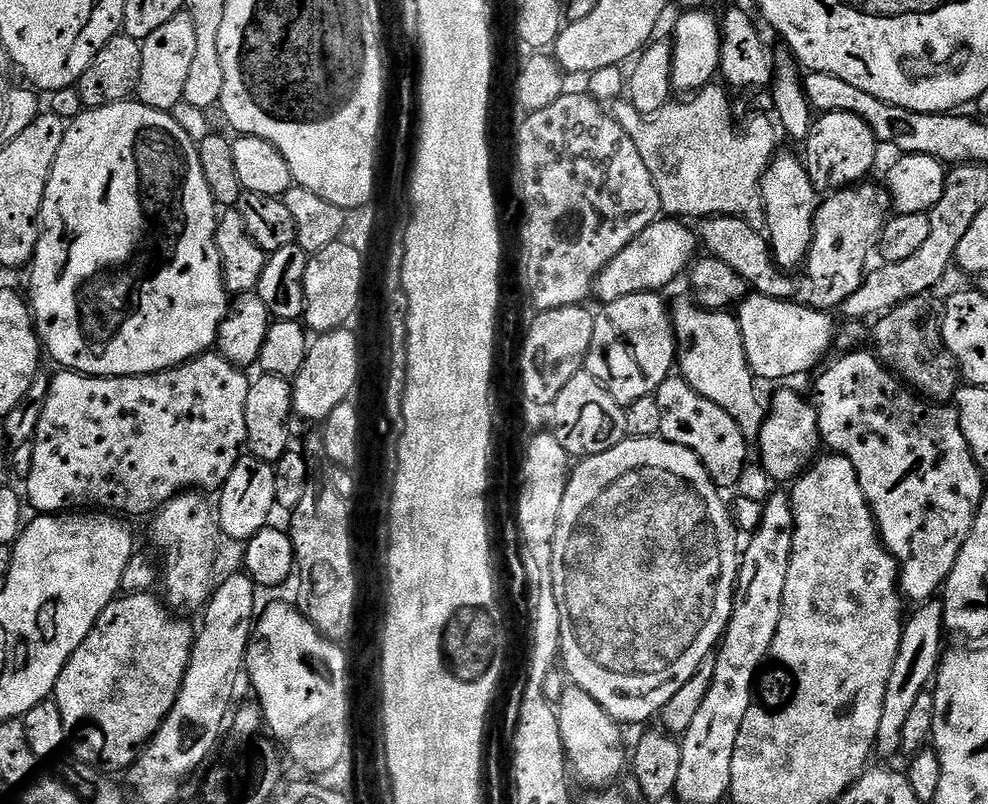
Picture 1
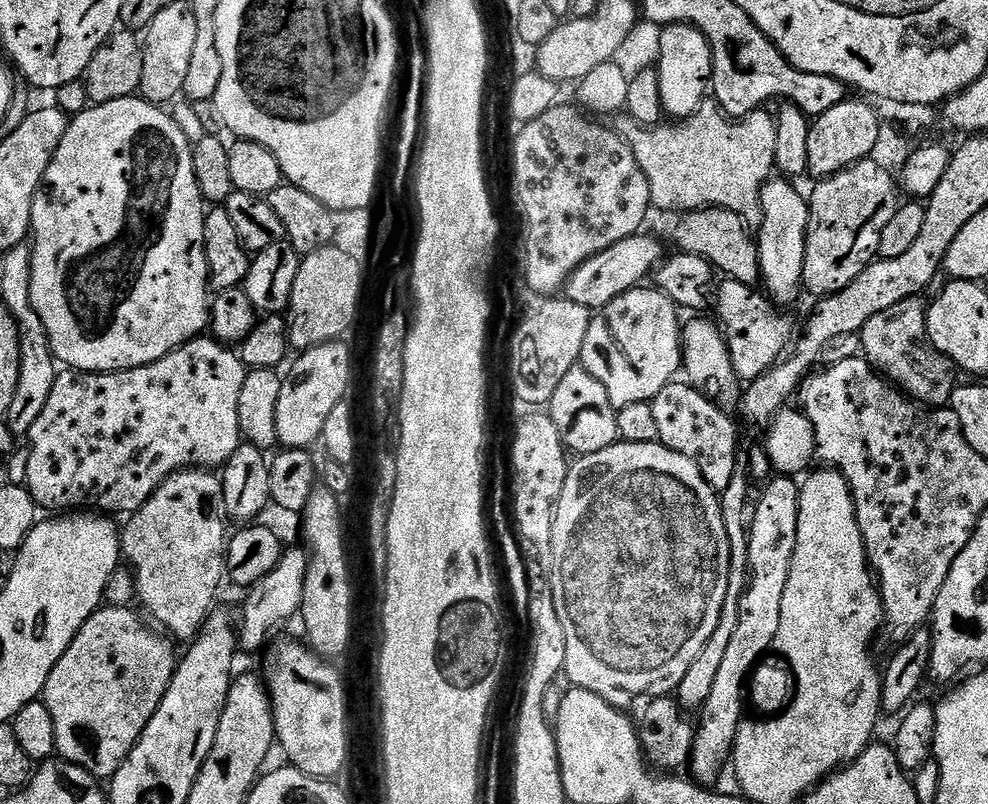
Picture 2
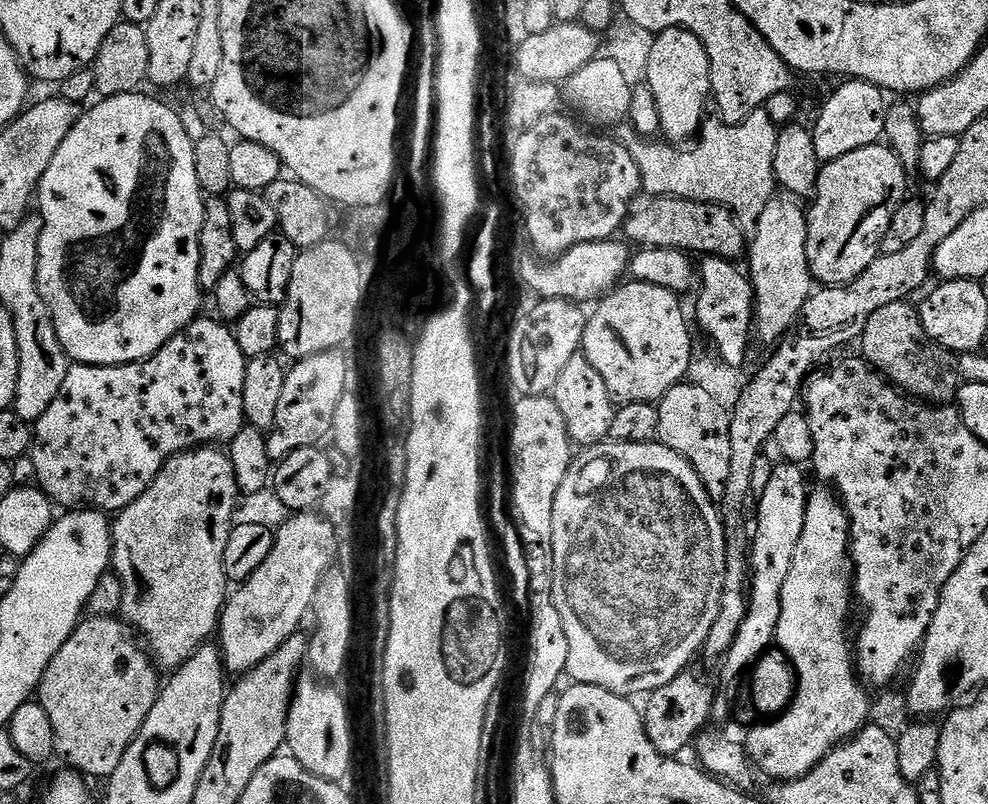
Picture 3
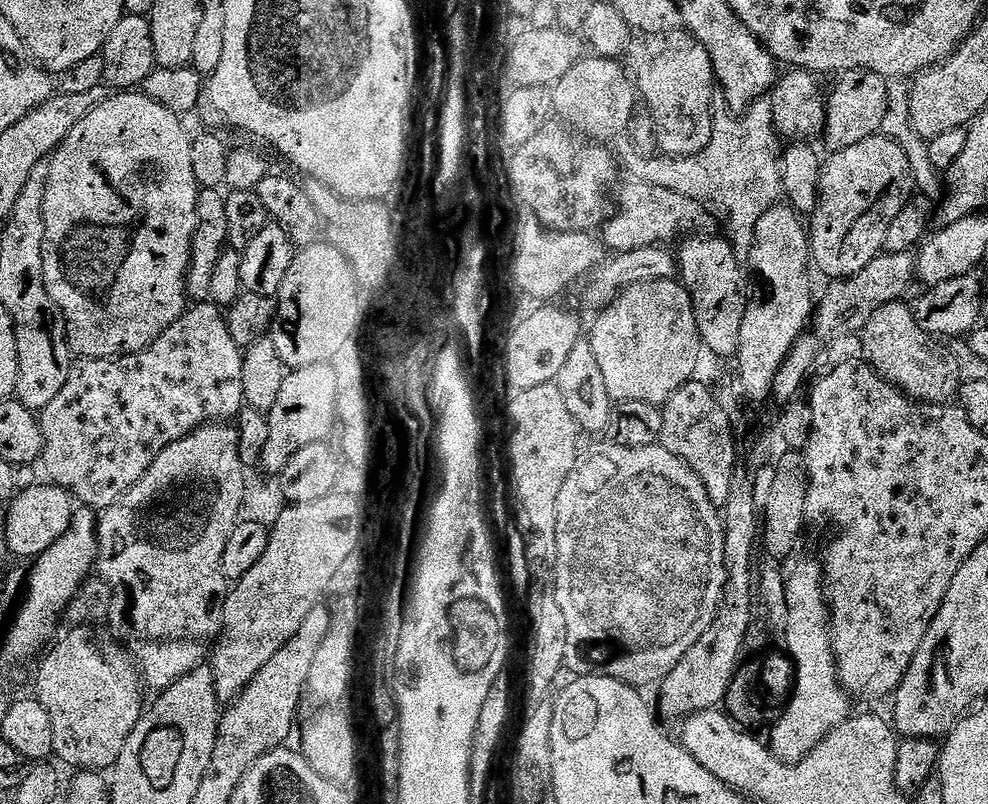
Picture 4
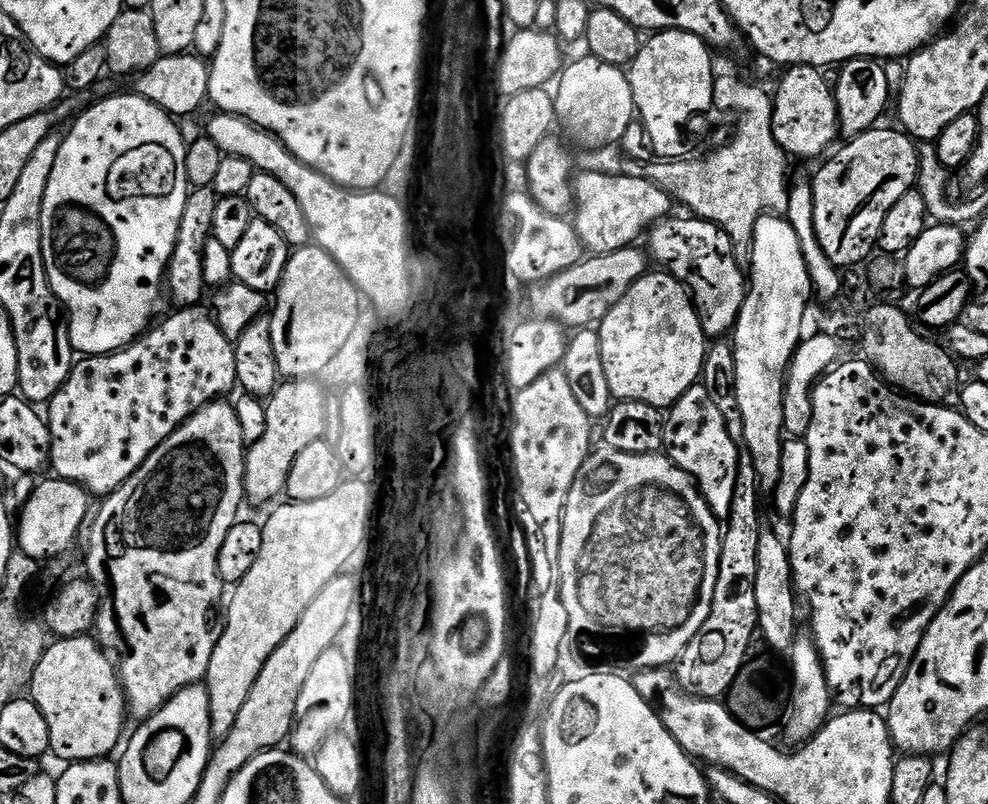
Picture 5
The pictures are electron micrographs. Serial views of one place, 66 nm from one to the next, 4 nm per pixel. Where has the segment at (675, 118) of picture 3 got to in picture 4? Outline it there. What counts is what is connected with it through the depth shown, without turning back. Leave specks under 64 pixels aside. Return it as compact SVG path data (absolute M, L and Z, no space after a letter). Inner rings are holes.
M682 31L666 32L664 35L655 41L656 49L652 52L652 57L645 62L640 68L640 80L638 78L638 96L645 104L647 115L651 116L653 126L656 128L657 146L659 151L663 153L669 160L685 160L694 154L698 154L702 150L706 150L706 146L712 137L712 129L714 127L711 112L712 112L712 88L714 92L714 85L716 84L716 75L712 73L712 63L710 62L710 54L706 54L706 50L700 43L695 40L691 35Z

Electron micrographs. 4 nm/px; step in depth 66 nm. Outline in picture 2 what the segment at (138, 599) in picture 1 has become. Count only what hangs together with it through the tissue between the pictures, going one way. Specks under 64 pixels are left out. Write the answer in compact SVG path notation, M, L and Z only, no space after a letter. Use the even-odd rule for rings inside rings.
M104 606L99 612L95 612L86 626L78 630L66 654L58 658L58 666L50 670L50 678L42 693L42 703L54 718L56 756L86 769L91 776L97 778L111 778L122 766L130 750L134 750L138 738L142 738L142 730L146 730L150 718L154 718L176 673L178 652L172 649L173 641L155 627L147 628L144 625L145 617L134 609L132 606Z

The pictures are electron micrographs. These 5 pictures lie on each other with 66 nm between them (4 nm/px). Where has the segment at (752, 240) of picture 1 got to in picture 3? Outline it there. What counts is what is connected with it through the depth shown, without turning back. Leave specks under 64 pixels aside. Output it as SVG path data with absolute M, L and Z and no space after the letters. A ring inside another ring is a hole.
M641 195L633 204L622 232L636 246L681 248L689 254L704 252L705 257L717 256L733 262L739 261L739 256L746 252L746 233L732 215L731 208L725 208L723 204L683 200L677 196Z

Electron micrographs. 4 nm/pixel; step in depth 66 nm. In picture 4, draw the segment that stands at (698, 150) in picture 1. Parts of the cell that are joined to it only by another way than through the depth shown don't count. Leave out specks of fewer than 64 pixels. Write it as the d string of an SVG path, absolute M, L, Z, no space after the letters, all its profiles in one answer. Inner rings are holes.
M767 99L757 100L747 112L739 118L732 119L736 120L724 120L713 127L706 150L685 160L660 158L649 163L647 179L652 182L658 181L664 188L696 200L717 213L725 212L724 220L728 223L727 239L731 240L737 256L747 258L752 252L752 244L756 240L756 227L762 214L777 207L782 196L782 152L779 147L776 149L778 135Z

